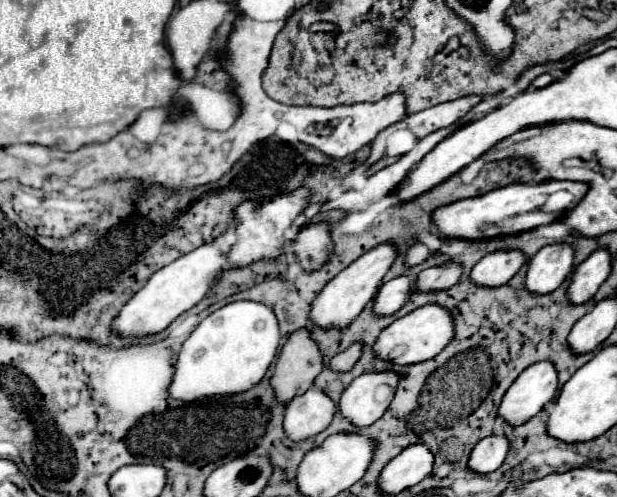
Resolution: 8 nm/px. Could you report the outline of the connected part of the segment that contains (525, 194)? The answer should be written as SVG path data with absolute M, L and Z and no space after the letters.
M550 180L542 184L510 184L482 196L464 198L464 200L436 208L432 212L432 224L442 236L462 238L462 240L484 240L484 238L494 238L498 234L520 234L520 232L550 224L558 218L558 214L550 214L542 210L548 196L558 190L568 190L572 194L584 196L588 186L580 182L560 182L560 180Z

